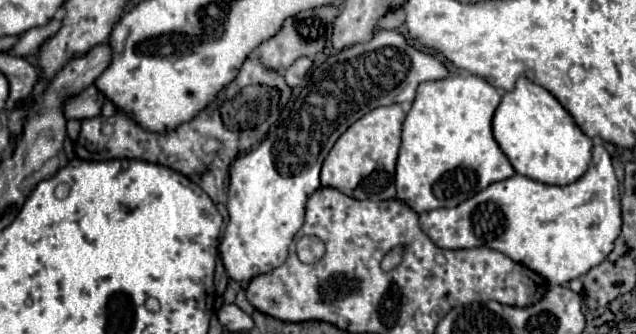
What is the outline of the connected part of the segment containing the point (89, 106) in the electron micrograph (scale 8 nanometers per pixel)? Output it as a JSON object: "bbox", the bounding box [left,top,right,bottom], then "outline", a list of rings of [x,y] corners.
{"bbox":[62,87,104,121],"outline":[[[86,87],[80,95],[70,95],[64,105],[62,105],[62,111],[64,111],[64,117],[70,121],[70,119],[88,119],[88,117],[96,117],[100,113],[100,107],[104,103],[104,95],[94,87]]]}

